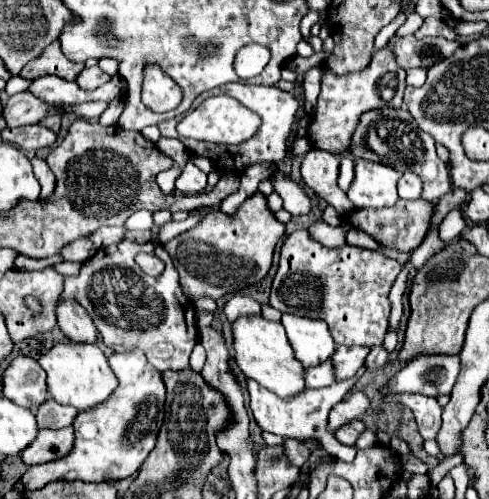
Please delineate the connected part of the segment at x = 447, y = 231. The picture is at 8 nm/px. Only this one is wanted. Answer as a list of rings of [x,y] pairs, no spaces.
[[[451,209],[451,211],[445,215],[445,219],[441,221],[441,225],[439,225],[439,237],[441,237],[445,243],[451,243],[451,241],[457,239],[465,229],[467,229],[467,223],[465,223],[461,211],[459,211],[459,209]]]

